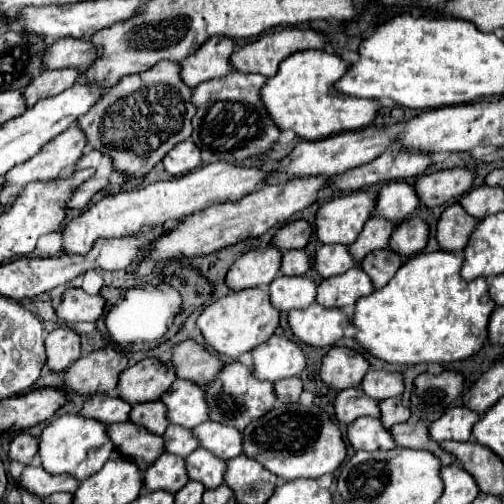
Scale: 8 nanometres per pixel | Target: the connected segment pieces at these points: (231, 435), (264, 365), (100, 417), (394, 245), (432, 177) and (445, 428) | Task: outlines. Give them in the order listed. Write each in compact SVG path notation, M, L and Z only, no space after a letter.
M204 421L192 429L192 435L196 435L196 439L200 441L200 447L212 451L216 457L224 461L242 453L242 435L234 427Z
M272 335L266 343L252 349L252 375L260 381L296 377L306 365L300 345L292 339Z
M94 395L84 403L80 415L86 419L96 419L104 425L110 425L118 421L128 421L130 409L132 407L116 395Z
M408 217L392 233L388 247L398 255L412 257L420 253L426 247L426 243L428 243L428 225L420 217Z
M446 169L418 177L414 189L424 207L438 207L464 195L474 181L474 173L466 169Z
M454 407L454 409L448 409L440 419L432 421L428 433L436 443L468 441L472 439L470 431L472 431L472 425L478 421L478 417L480 417L478 413L466 407Z

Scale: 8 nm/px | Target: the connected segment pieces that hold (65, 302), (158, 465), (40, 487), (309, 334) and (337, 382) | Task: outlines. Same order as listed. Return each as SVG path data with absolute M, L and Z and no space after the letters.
M68 287L62 293L60 305L56 305L54 309L56 309L56 315L68 323L96 321L102 315L104 299L100 295L88 295L84 289Z
M162 453L152 467L146 469L144 473L144 489L146 491L168 491L168 493L178 493L184 485L188 483L188 475L184 469L184 459Z
M28 465L24 467L22 475L16 479L16 487L28 489L32 495L46 497L56 491L74 493L78 489L78 481L72 479L70 475L48 475L46 471L42 471L42 467Z
M312 303L306 309L296 309L288 313L288 325L294 339L312 347L334 345L348 327L350 317L340 309L324 309Z
M332 347L320 367L320 379L334 391L344 391L348 387L358 387L368 371L368 361L346 347Z

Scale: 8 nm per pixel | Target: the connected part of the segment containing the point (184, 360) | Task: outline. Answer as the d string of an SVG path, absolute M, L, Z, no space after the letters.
M182 341L174 345L170 363L178 379L188 379L196 385L206 385L208 381L212 381L222 367L222 363L214 355L210 355L194 341Z

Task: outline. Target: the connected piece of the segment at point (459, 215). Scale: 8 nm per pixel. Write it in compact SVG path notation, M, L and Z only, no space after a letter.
M458 203L444 209L436 225L436 241L440 249L448 253L460 253L468 243L468 237L476 225L476 219L470 217Z

